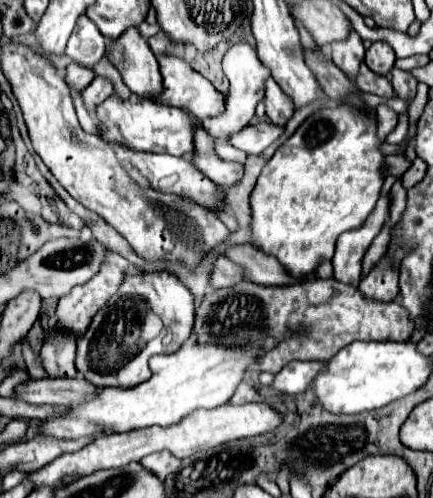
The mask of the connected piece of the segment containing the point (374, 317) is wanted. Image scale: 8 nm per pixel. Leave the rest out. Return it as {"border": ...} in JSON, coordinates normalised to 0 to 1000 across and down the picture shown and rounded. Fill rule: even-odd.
{"border":[[[716,556],[688,572],[661,576],[610,576],[591,568],[554,568],[540,580],[494,580],[485,584],[462,608],[453,608],[453,649],[448,669],[457,681],[471,685],[503,685],[517,693],[591,693],[600,697],[619,673],[637,677],[647,693],[614,709],[600,721],[600,745],[642,749],[670,725],[758,725],[771,717],[790,697],[808,693],[813,685],[938,685],[952,673],[952,653],[942,653],[942,624],[915,604],[850,604],[827,576],[794,572],[776,560],[734,560]],[[688,653],[707,653],[716,665],[702,673],[674,677],[674,661]]]}

